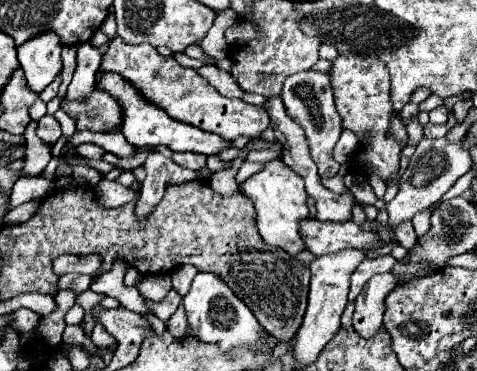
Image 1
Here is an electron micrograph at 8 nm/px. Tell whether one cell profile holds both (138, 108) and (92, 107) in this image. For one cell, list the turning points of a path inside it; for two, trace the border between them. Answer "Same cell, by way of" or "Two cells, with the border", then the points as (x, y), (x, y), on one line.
Two cells, with the border (97, 83), (103, 90), (109, 91), (116, 97), (119, 104), (123, 107), (122, 131)

